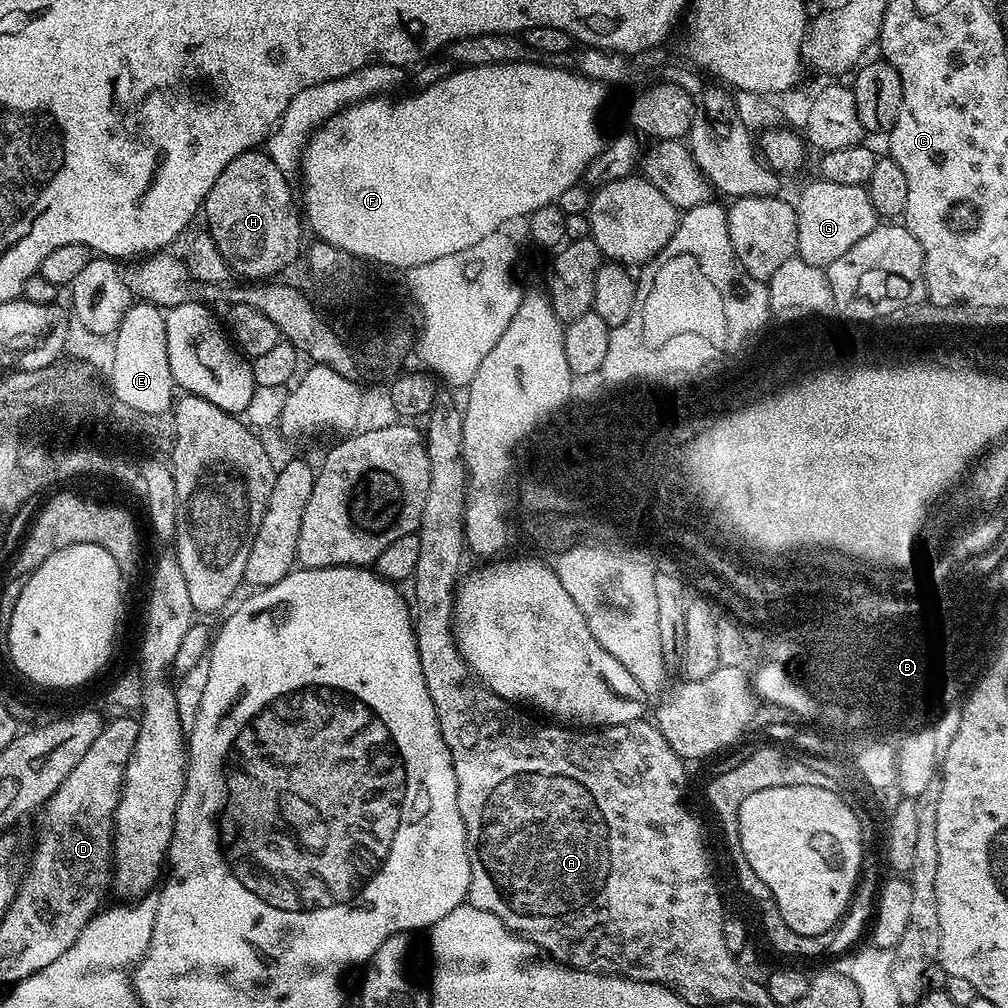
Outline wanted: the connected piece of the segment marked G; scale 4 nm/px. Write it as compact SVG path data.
M816 178L813 184L801 190L800 201L795 201L794 207L798 218L796 251L799 259L822 269L827 269L834 258L842 258L842 254L846 254L854 242L866 238L866 234L870 234L870 230L874 230L878 223L865 186L841 186L838 182Z

